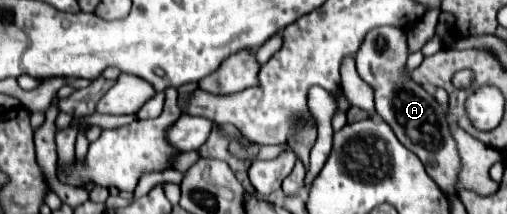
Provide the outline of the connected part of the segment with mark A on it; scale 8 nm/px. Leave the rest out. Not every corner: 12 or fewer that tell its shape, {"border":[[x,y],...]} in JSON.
{"border":[[404,30],[366,34],[376,112],[450,196],[460,168],[446,112],[406,76]]}

